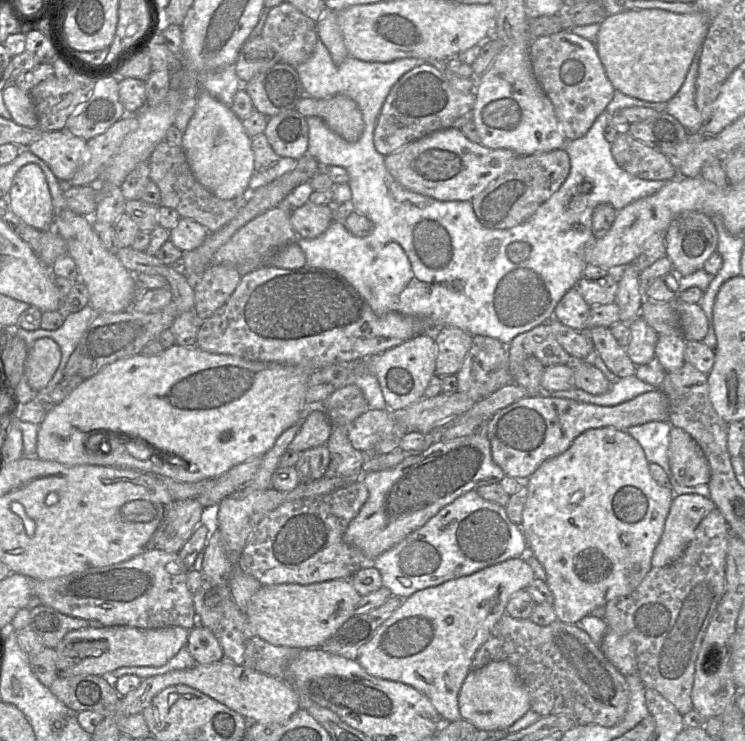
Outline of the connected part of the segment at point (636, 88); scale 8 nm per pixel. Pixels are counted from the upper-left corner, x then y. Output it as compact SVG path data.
M661 9L630 10L602 21L594 44L616 91L647 102L668 103L682 87L696 53L702 49L710 23L710 16L704 12L677 14Z

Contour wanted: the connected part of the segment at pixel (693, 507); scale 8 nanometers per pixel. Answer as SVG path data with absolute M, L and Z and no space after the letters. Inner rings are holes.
M674 496L663 532L652 554L652 568L664 567L676 560L692 540L699 522L715 508L709 496Z

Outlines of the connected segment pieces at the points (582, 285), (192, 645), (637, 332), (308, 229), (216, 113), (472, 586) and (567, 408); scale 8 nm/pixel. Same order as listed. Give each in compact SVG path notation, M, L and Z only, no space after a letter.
M609 272L598 280L582 277L574 288L592 308L597 305L611 304L616 300L618 276L615 272Z
M200 624L189 630L187 648L198 664L208 665L225 659L215 634Z
M642 317L634 320L629 329L630 341L625 349L630 360L636 366L649 363L656 357L655 346L659 335Z
M307 202L291 210L291 225L300 238L311 239L323 234L334 221L333 205Z
M199 87L194 115L182 136L181 145L195 179L219 199L233 199L249 193L249 181L254 171L252 138L246 133L242 120L231 108Z
M520 557L420 590L402 601L398 609L376 630L372 639L360 648L356 660L368 674L409 685L424 694L442 716L444 724L458 721L462 719L458 694L472 669L477 650L488 639L501 616L506 613L510 596L518 590L526 589L534 579L532 568Z
M660 389L641 394L615 406L598 406L566 398L530 395L493 414L488 420L486 433L490 442L493 461L502 468L505 475L526 481L541 463L566 451L578 435L589 429L613 427L626 431L629 427L649 421L667 421L668 413L668 399Z

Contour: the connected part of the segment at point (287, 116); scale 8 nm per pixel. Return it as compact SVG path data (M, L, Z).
M295 109L267 118L263 134L274 152L281 157L299 160L307 154L309 139L307 121Z

